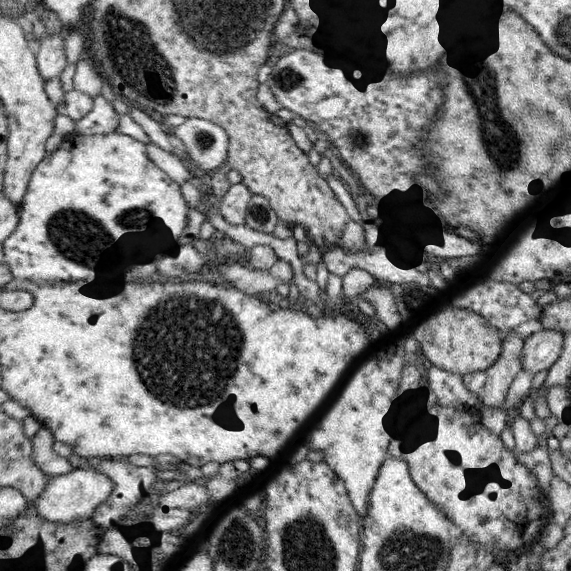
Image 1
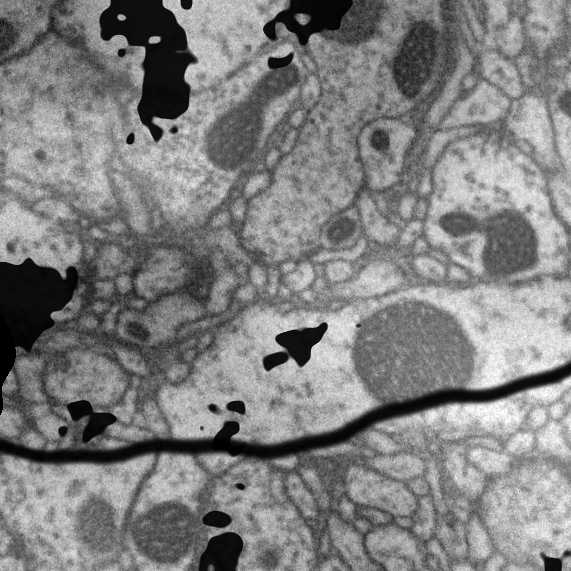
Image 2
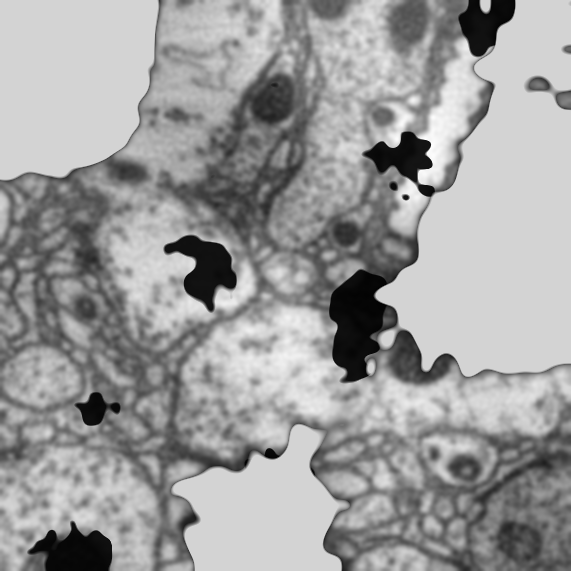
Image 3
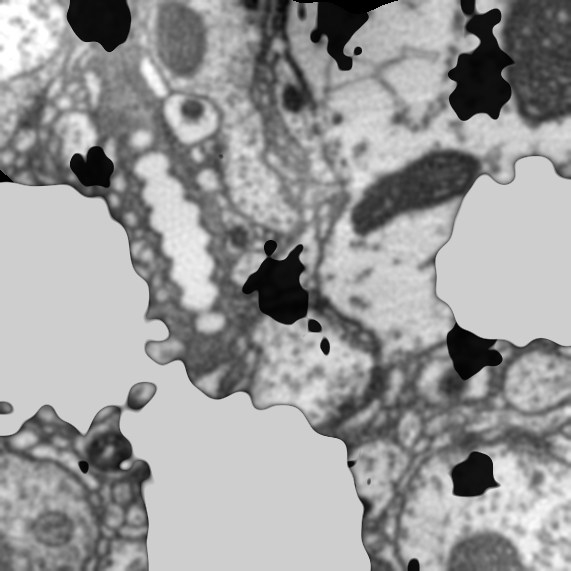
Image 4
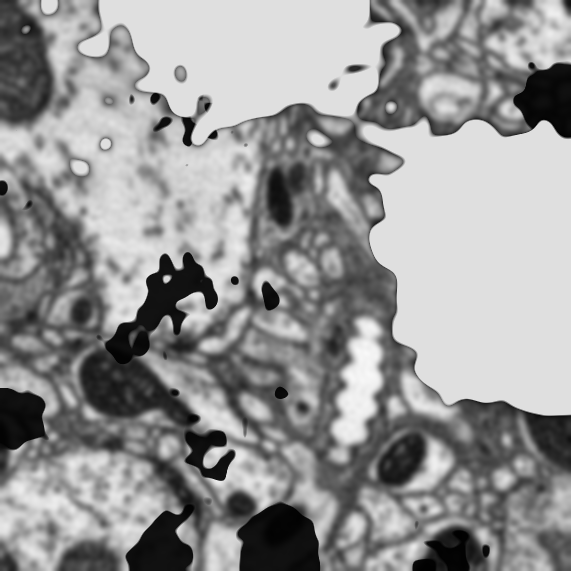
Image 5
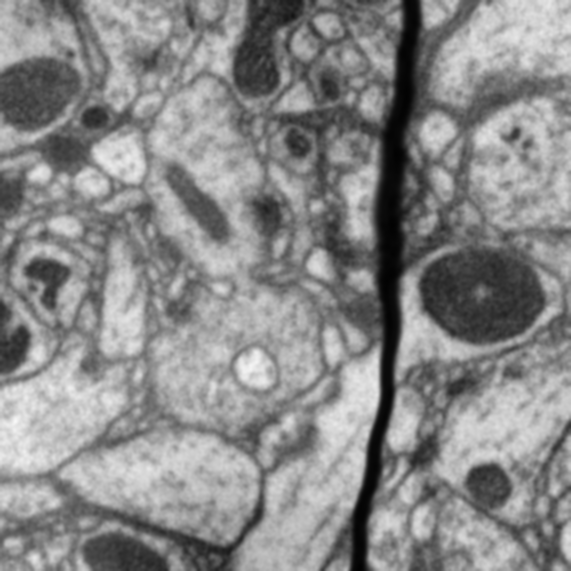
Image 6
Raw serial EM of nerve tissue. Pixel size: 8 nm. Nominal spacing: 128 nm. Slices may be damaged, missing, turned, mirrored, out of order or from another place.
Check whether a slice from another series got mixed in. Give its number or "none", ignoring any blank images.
6

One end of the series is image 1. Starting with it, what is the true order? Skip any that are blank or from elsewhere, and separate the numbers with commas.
1, 2, 3, 4, 5

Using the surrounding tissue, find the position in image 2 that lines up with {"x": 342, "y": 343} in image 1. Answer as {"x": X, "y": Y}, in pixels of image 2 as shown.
{"x": 255, "y": 341}

